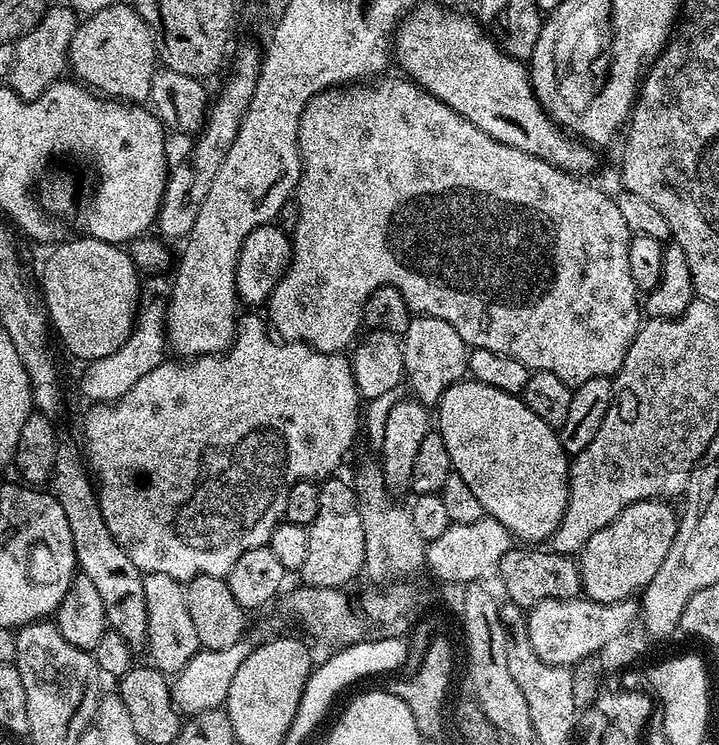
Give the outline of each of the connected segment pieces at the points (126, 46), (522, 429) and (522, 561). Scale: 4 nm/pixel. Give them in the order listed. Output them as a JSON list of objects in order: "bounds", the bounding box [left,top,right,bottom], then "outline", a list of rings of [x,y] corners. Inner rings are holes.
[{"bounds":[68,2,158,102],"outline":[[[114,2],[106,10],[98,10],[77,27],[68,51],[68,68],[79,83],[95,90],[105,98],[121,102],[144,102],[150,94],[150,82],[158,67],[158,41],[151,26],[144,21],[131,3]]]},{"bounds":[438,378,570,541],"outline":[[[471,378],[450,386],[450,390],[442,394],[438,411],[438,431],[446,442],[446,450],[450,450],[452,471],[460,475],[478,502],[482,502],[485,517],[498,521],[508,531],[509,537],[520,539],[517,541],[551,541],[568,505],[570,457],[560,444],[557,429],[542,422],[542,418],[538,418],[538,414],[534,414],[534,410],[530,410],[519,395],[494,390],[494,386],[479,384]]]},{"bounds":[498,546,580,610],"outline":[[[512,546],[502,560],[498,569],[498,581],[511,603],[522,610],[529,610],[543,599],[570,599],[579,597],[580,570],[577,561],[571,555],[545,550],[540,546]],[[520,547],[520,548],[516,548]]]}]

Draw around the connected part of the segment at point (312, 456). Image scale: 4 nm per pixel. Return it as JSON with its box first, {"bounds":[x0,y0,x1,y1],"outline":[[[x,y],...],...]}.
{"bounds":[82,315,362,582],"outline":[[[241,315],[236,325],[236,338],[227,352],[176,362],[180,364],[163,362],[138,379],[116,403],[93,403],[90,407],[92,409],[84,416],[82,452],[98,485],[101,512],[118,545],[122,546],[122,550],[143,574],[170,574],[170,578],[181,582],[193,580],[195,576],[227,577],[230,566],[234,566],[234,562],[238,562],[246,550],[267,545],[276,527],[284,520],[286,494],[290,494],[290,486],[299,480],[320,482],[331,477],[335,473],[332,471],[343,462],[356,427],[359,424],[361,427],[362,397],[356,390],[349,357],[320,352],[299,342],[281,342],[274,338],[269,325],[261,320],[256,316]]]}

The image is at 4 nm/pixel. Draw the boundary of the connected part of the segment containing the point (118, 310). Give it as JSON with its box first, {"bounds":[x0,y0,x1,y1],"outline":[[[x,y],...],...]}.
{"bounds":[38,234,142,362],"outline":[[[87,234],[81,237],[81,240],[68,240],[65,244],[58,245],[45,258],[38,288],[42,293],[43,309],[47,313],[55,339],[57,336],[64,343],[64,348],[70,355],[77,356],[81,362],[89,362],[114,354],[130,338],[141,307],[142,273],[133,262],[131,251],[125,250],[121,245],[102,242]]]}

